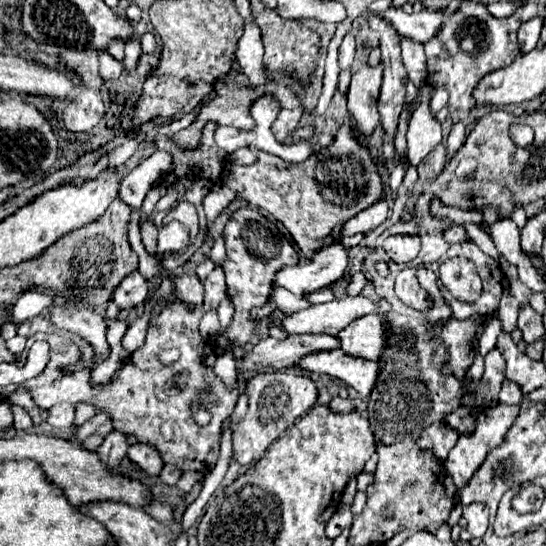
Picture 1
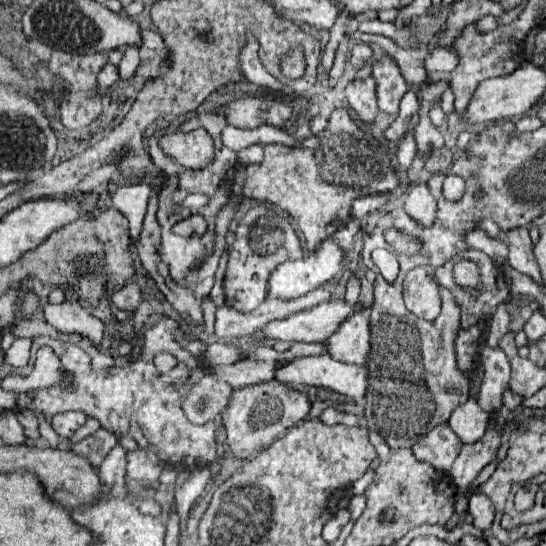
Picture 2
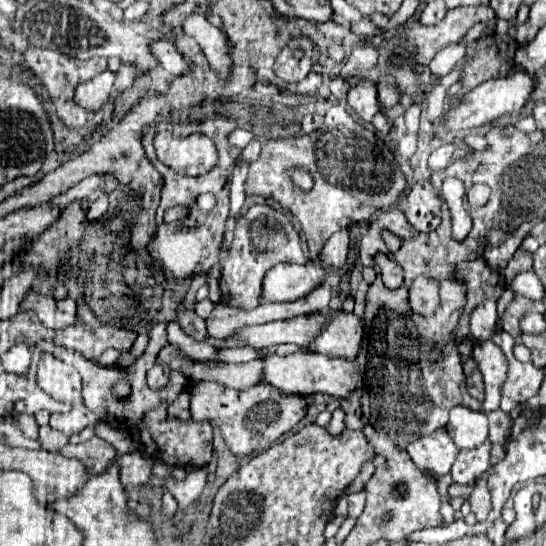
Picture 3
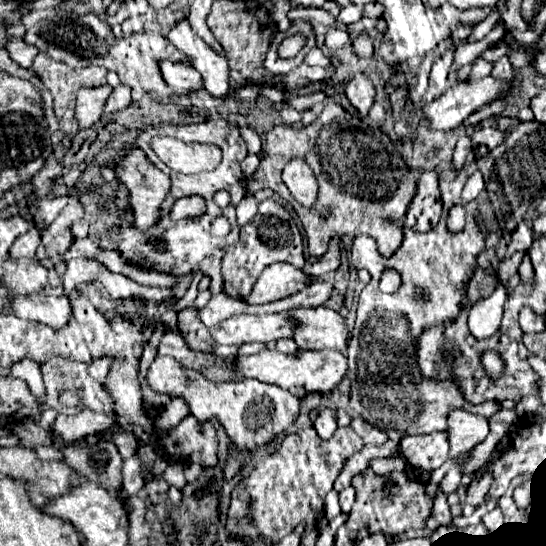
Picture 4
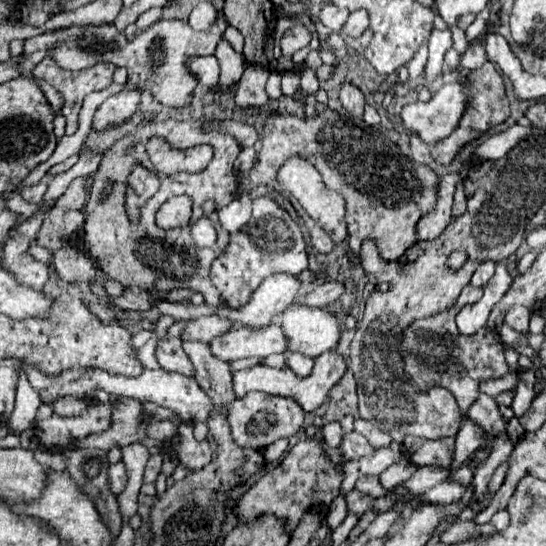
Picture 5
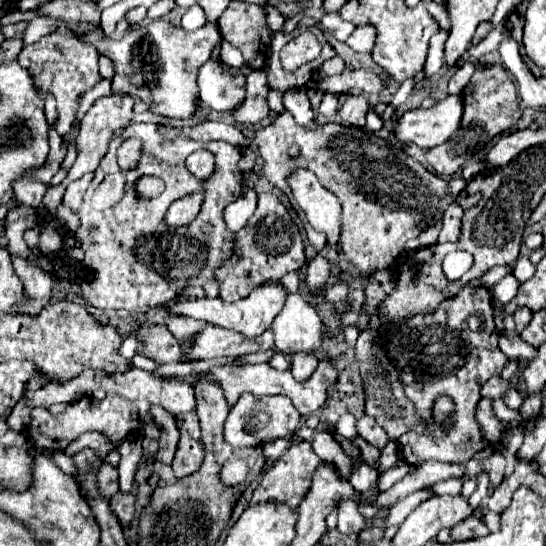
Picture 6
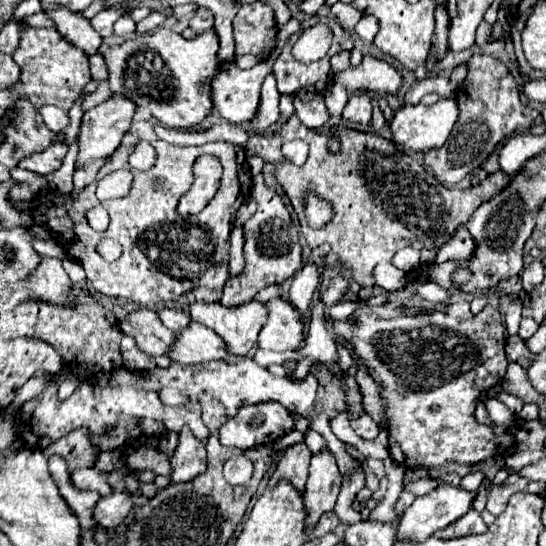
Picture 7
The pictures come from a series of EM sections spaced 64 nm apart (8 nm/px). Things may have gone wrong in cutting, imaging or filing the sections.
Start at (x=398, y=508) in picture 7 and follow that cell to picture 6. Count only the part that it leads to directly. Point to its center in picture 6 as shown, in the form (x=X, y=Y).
(x=400, y=512)

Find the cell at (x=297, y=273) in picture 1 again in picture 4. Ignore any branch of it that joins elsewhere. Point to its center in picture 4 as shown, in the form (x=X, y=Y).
(x=282, y=281)

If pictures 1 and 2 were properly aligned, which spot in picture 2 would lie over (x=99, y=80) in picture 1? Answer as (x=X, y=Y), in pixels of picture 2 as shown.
(x=100, y=78)

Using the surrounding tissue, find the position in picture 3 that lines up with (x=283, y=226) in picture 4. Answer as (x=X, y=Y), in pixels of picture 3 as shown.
(x=278, y=226)

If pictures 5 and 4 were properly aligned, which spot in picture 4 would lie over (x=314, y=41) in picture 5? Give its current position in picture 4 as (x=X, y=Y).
(x=316, y=41)

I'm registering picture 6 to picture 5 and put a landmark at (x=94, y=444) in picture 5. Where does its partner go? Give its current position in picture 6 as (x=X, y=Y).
(x=93, y=441)

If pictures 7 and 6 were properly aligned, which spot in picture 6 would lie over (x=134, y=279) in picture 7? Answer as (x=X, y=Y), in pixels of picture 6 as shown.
(x=126, y=290)

